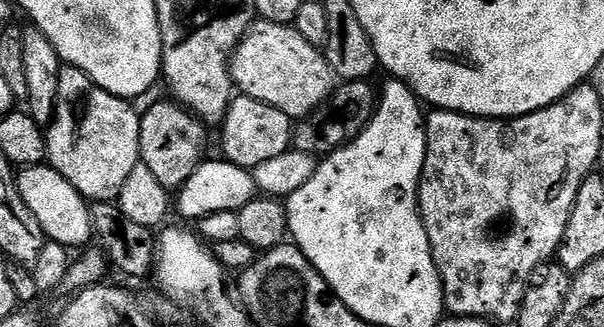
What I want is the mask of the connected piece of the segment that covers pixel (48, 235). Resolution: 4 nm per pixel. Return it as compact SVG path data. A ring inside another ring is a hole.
M48 163L20 169L17 172L17 185L23 202L27 202L31 214L35 214L46 240L59 242L70 250L81 250L89 239L94 239L90 201L81 196L79 190L75 190L75 186L71 186L71 182L67 182L67 178L63 178L63 174L59 174Z

